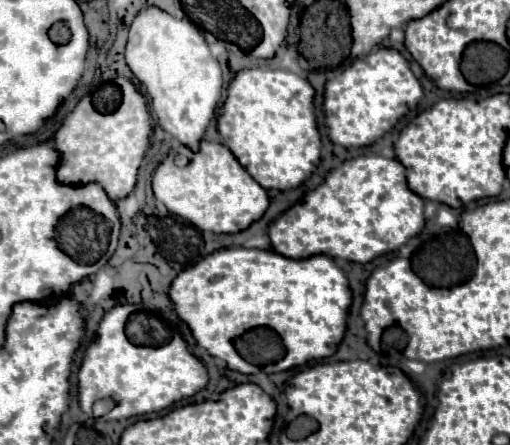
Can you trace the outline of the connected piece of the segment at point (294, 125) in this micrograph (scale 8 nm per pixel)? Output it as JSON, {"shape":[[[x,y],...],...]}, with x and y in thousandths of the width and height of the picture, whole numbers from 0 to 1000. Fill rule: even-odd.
{"shape":[[[482,155],[455,178],[427,263],[427,299],[471,371],[518,425],[576,425],[624,375],[631,317],[612,227],[616,196],[573,160]]]}

